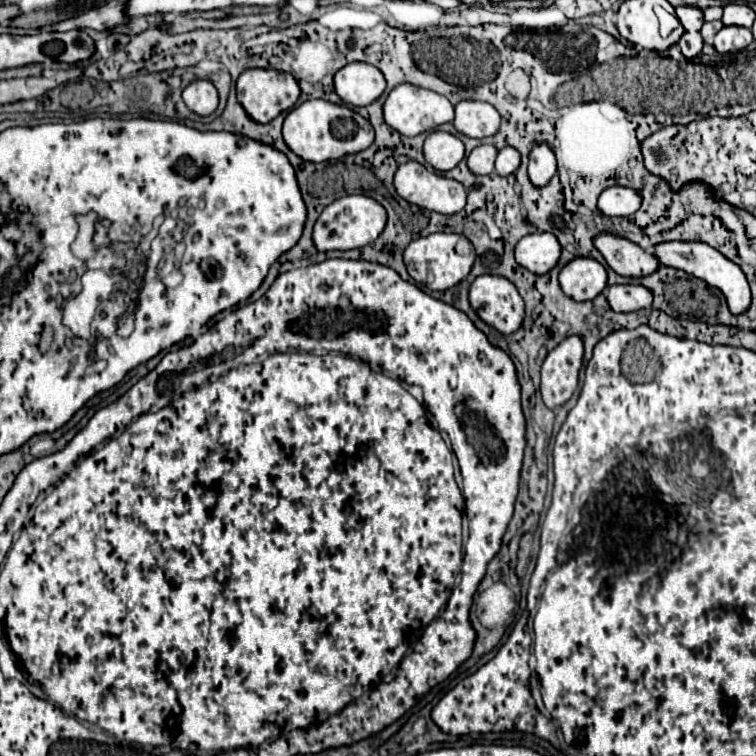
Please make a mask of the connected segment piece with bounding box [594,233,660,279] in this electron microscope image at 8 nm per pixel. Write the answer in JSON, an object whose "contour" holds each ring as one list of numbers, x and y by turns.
{"contour":[[602,233,594,239,594,245,606,257,606,263,618,275,642,279,642,277,652,275,660,267,658,259,654,259,654,255,650,255,650,251,646,251,622,237]]}

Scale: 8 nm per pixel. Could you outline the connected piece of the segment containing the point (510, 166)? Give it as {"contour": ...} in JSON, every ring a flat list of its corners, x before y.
{"contour":[[504,147,498,151,498,157,496,157,496,173,506,177,506,175,512,175,520,165,520,155,514,147]]}

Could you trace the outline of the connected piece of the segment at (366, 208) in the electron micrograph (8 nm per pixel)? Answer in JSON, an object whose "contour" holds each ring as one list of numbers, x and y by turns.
{"contour":[[346,195,336,199,334,203,330,203,320,217,314,223,314,231,312,231,312,239,318,251,330,251,330,249,338,249,338,251,346,251,346,249,360,249,372,241,378,239,378,235,382,233,386,225,386,209,364,195]]}

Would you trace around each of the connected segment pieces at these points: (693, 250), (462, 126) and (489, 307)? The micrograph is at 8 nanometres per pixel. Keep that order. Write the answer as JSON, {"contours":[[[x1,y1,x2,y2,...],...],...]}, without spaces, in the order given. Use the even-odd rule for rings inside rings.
{"contours":[[[668,241,668,243,656,245,654,247,654,255,660,259,662,265,668,265,668,267,674,267,674,269,682,269,682,271,686,271,686,273,690,273,690,275,706,281,708,285,718,287,726,295,726,301,728,301,728,307,730,307,732,315,742,315,742,313,746,313,750,309,752,297,750,297,750,287,748,287,746,275,742,273,742,269,734,261,726,259,714,247,710,247,706,243]],[[460,101,456,105,454,127,466,137,490,137,500,129,500,115,490,103,482,101]],[[476,277,470,287,470,303,480,319,502,335,510,335,522,325,524,301,518,289,504,277]]]}

